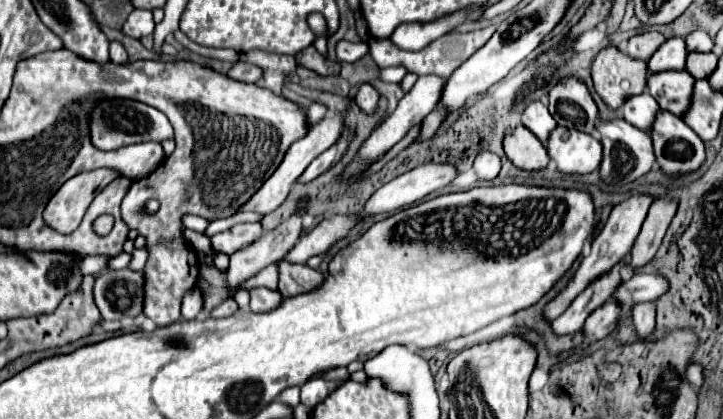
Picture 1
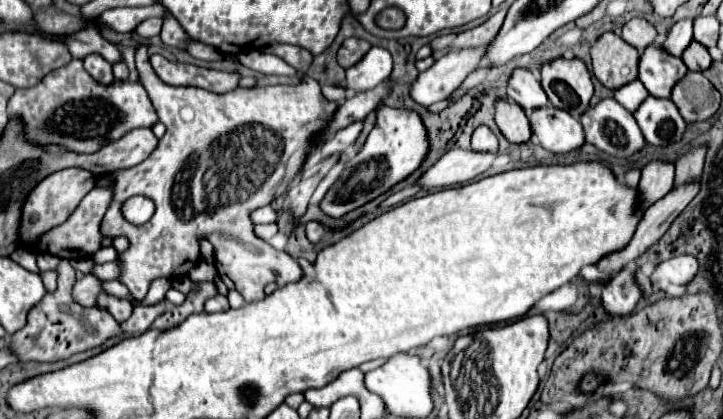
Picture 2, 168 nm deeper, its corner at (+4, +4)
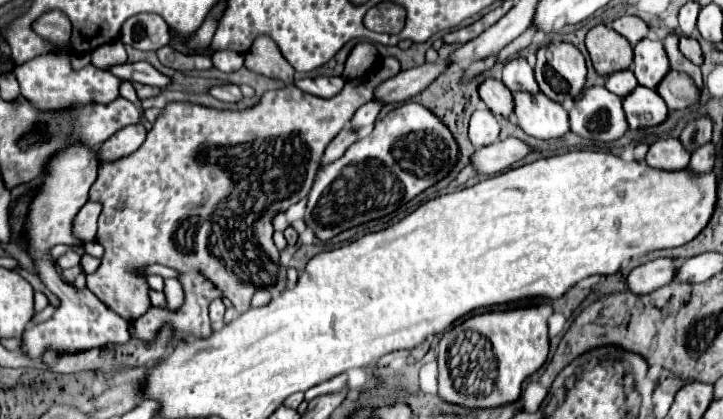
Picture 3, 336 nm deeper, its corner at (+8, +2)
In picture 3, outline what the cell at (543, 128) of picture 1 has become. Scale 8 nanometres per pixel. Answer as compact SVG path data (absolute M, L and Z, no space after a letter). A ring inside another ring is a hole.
M513 57L503 65L503 83L509 87L511 93L517 91L539 93L537 81L533 77L533 69L523 57Z

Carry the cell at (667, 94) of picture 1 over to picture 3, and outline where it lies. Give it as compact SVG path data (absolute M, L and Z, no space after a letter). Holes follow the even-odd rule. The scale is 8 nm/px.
M641 39L635 45L635 59L633 59L633 73L637 81L649 89L655 89L659 81L669 71L669 59L659 39Z

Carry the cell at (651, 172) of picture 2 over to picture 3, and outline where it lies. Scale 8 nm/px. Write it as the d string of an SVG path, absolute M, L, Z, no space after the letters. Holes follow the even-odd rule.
M659 139L655 141L649 151L647 151L647 157L645 161L651 165L651 167L657 167L657 169L665 169L665 171L677 171L677 169L683 169L689 165L689 159L691 159L691 153L683 147L683 143L679 139Z

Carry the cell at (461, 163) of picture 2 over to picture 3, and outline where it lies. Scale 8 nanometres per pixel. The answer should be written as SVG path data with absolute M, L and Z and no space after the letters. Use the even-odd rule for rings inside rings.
M507 137L505 141L497 141L493 145L479 149L473 155L471 163L475 165L477 173L495 175L495 173L509 169L513 163L521 161L529 153L531 153L531 147L525 141L521 141L517 137Z

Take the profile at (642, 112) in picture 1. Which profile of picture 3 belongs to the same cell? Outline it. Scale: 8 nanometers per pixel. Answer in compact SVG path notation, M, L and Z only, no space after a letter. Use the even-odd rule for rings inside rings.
M631 69L615 71L613 75L607 75L607 77L605 77L605 87L607 87L611 93L619 95L619 97L629 95L637 85L639 85L639 83L637 83L637 79L635 79L635 75L633 75Z

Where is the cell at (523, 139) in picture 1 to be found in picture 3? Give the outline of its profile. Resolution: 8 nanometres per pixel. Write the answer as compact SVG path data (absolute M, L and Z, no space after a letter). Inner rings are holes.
M489 77L483 83L479 83L479 97L497 115L509 117L513 113L513 95L499 79Z

